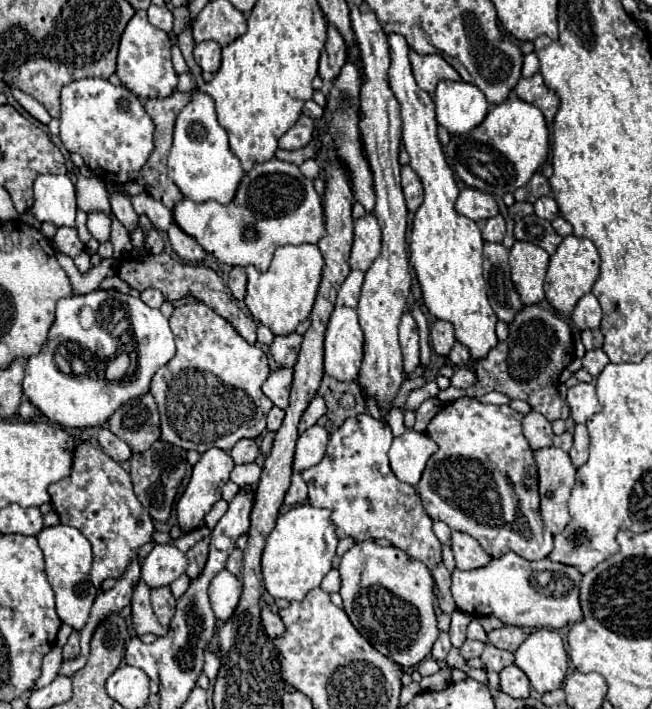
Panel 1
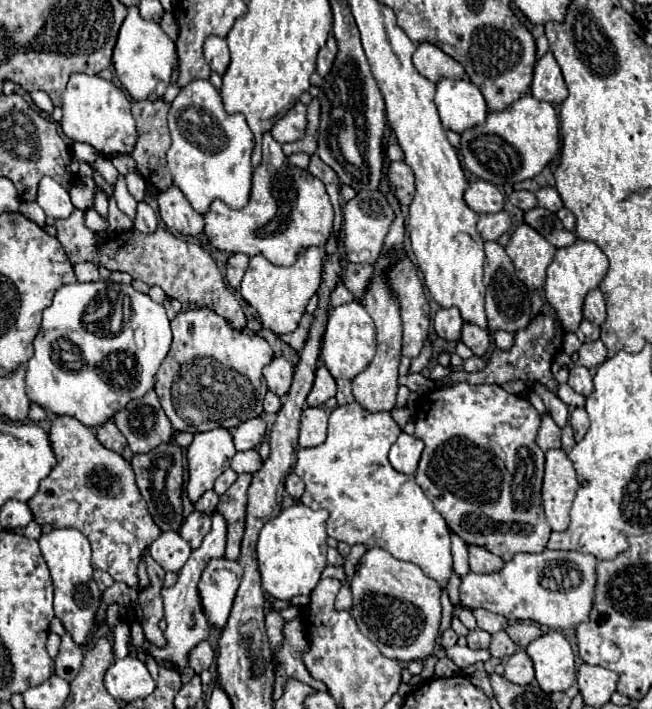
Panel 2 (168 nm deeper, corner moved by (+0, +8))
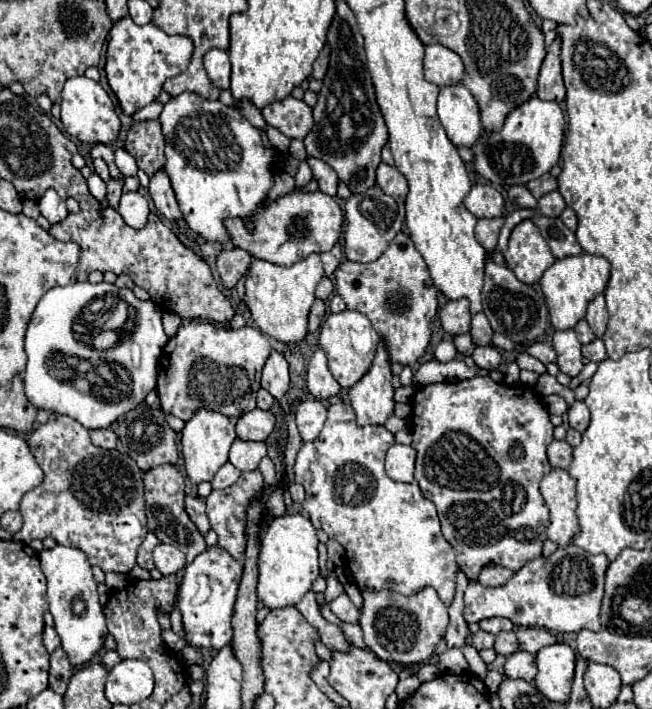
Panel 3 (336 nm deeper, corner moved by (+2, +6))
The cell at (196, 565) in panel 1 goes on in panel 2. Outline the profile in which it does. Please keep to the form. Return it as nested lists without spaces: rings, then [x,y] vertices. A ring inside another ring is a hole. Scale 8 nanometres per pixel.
[[[192,511],[186,519],[184,519],[184,525],[180,529],[180,535],[182,539],[186,539],[190,543],[192,549],[198,549],[204,535],[210,531],[210,515],[204,515],[204,513],[198,513],[198,511]]]

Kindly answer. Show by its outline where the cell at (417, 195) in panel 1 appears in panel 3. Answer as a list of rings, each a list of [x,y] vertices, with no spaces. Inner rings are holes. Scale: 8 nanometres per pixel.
[[[380,163],[380,167],[376,169],[376,183],[386,195],[394,197],[398,203],[404,203],[408,195],[408,181],[396,167]]]

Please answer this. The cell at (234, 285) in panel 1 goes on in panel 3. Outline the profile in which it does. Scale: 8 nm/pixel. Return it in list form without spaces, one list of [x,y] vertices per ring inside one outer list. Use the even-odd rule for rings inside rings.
[[[224,247],[216,259],[216,269],[222,285],[226,289],[232,289],[238,283],[238,279],[246,273],[250,261],[252,261],[252,255],[248,251],[240,247]]]

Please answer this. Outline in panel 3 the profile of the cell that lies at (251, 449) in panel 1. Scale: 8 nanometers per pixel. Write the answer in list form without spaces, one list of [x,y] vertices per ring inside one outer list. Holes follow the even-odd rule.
[[[252,409],[238,417],[236,423],[236,435],[244,441],[266,441],[268,435],[274,431],[276,417],[272,411],[264,409]]]

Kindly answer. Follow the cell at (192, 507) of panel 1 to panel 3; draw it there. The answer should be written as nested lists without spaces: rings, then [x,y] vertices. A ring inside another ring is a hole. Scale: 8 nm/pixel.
[[[198,409],[184,425],[182,429],[182,455],[184,455],[184,465],[188,477],[198,485],[202,481],[212,481],[216,471],[228,461],[228,451],[232,441],[236,439],[234,433],[234,423],[230,417],[218,413],[218,411],[208,411],[208,409]]]

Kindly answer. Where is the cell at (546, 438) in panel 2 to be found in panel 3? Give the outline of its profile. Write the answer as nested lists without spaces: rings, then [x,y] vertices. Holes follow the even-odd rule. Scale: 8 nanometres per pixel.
[[[552,441],[548,445],[548,461],[556,469],[568,469],[572,463],[572,447],[566,441]]]

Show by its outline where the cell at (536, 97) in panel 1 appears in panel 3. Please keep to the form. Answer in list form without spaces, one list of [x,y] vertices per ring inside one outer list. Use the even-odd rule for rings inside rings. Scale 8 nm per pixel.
[[[560,37],[554,39],[554,43],[548,47],[546,59],[540,69],[540,79],[538,79],[538,97],[544,101],[564,101],[566,89],[562,81],[562,69],[560,69]]]

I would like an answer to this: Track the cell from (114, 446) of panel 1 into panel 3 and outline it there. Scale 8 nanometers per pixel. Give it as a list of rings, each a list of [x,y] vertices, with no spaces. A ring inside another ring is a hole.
[[[94,429],[90,431],[90,439],[96,447],[102,447],[102,449],[114,449],[116,447],[116,433],[112,429]]]

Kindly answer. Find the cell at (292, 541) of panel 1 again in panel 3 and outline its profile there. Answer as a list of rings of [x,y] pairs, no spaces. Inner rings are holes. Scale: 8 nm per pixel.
[[[286,513],[266,527],[266,533],[262,533],[260,537],[258,599],[268,609],[274,611],[288,605],[296,605],[312,589],[312,583],[320,575],[316,545],[318,545],[316,529],[312,527],[310,519],[300,513],[292,515]]]

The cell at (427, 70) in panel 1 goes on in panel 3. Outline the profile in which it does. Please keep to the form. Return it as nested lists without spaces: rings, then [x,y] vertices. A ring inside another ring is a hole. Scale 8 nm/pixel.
[[[434,43],[426,47],[424,75],[430,83],[438,87],[456,85],[464,77],[464,63],[458,53],[440,43]]]

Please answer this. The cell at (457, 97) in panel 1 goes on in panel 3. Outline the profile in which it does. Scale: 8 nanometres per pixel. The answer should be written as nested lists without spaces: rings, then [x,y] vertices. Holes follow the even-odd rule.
[[[462,83],[440,89],[438,117],[456,147],[472,147],[482,133],[478,103]]]

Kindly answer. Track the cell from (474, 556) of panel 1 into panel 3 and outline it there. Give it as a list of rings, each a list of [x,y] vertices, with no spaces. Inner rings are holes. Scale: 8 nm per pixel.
[[[486,565],[478,577],[478,583],[484,587],[500,587],[500,585],[506,585],[512,575],[514,575],[514,571],[510,571],[506,567]]]

